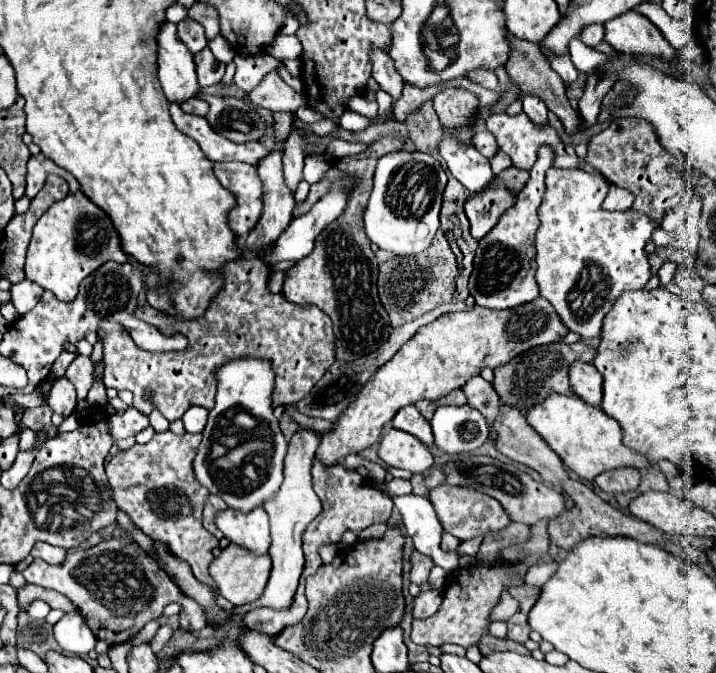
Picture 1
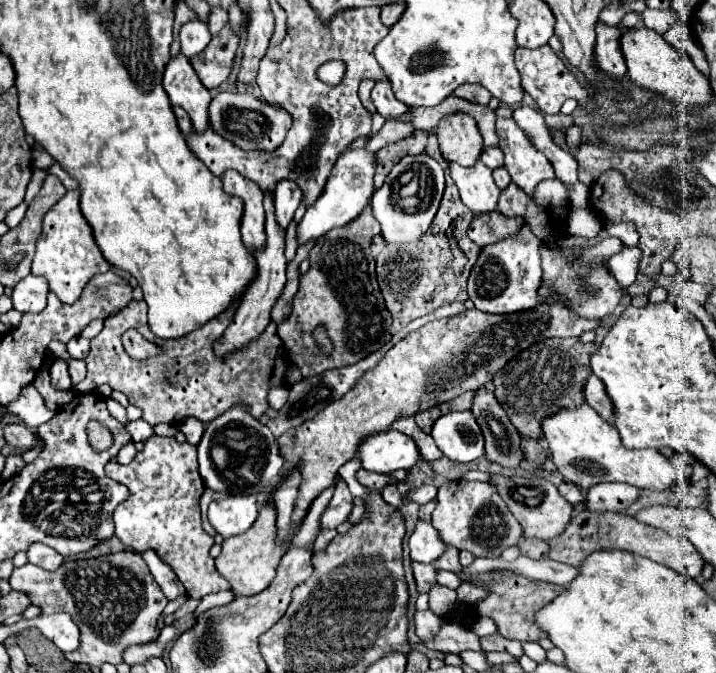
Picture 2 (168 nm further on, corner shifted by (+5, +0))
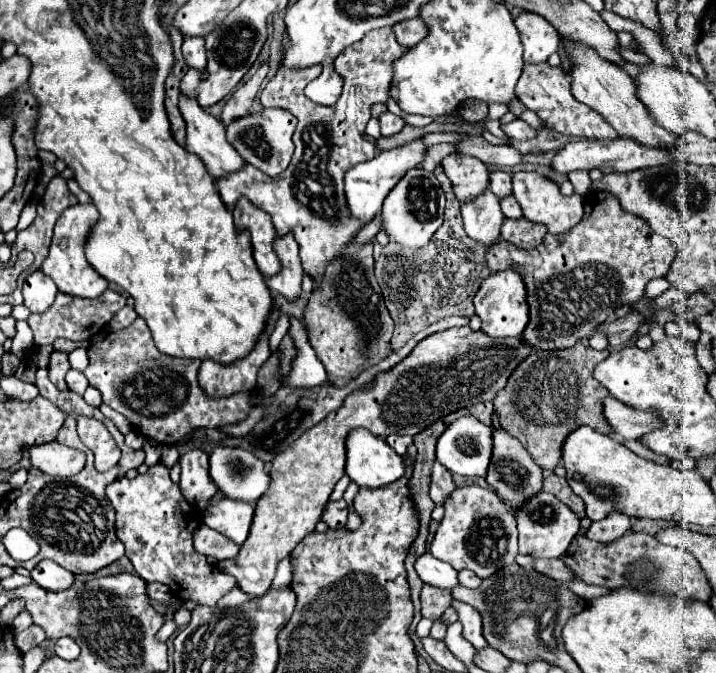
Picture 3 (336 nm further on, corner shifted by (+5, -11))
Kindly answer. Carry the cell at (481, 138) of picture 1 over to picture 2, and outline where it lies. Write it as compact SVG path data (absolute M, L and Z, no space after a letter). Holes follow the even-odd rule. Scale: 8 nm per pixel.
M485 148L485 152L481 154L481 160L491 170L501 168L503 166L503 152L499 148Z

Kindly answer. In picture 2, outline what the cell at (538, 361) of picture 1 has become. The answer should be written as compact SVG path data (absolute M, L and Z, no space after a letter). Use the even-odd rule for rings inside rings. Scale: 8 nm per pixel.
M549 338L533 344L529 350L517 354L495 378L495 398L507 412L521 436L541 440L541 420L557 414L563 408L575 408L585 404L583 386L591 374L589 358L597 352L597 344L583 344L579 338Z

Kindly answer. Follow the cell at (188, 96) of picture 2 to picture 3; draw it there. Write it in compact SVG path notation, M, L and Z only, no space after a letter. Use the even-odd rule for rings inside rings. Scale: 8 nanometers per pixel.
M179 95L179 111L187 123L187 151L203 161L211 177L221 177L229 171L237 171L239 167L243 167L243 159L225 139L225 125L221 123L221 119L209 115L195 99L185 99L185 95Z

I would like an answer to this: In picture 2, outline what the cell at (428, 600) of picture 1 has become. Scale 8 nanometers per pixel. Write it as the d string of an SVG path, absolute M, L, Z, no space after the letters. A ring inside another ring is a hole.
M431 610L415 612L415 634L421 640L431 640L439 632L439 626L441 626L441 618Z

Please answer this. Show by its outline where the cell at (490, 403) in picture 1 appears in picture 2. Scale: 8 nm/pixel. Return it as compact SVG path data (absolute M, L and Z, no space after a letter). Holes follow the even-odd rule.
M477 390L471 412L483 430L487 460L505 468L517 468L525 460L521 450L521 434L509 422L497 398L491 392Z

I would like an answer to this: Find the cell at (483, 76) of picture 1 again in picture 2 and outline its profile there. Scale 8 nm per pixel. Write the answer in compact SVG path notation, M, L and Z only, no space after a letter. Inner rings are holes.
M465 84L461 88L457 88L457 92L453 92L455 96L467 100L467 102L475 102L475 104L481 104L481 106L487 106L491 96L489 92L485 92L485 88L481 88L479 84Z

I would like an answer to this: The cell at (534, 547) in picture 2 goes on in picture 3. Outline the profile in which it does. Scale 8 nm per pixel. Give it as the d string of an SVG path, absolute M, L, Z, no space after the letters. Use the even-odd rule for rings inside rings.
M535 559L533 569L541 575L547 575L547 577L559 581L559 583L573 579L573 573L561 559Z

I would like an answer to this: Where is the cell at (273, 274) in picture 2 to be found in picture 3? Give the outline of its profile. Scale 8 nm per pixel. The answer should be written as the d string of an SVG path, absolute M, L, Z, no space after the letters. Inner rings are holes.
M275 305L267 323L265 323L265 331L261 333L259 341L255 343L253 351L247 357L237 359L227 365L217 363L213 359L203 359L201 369L199 369L199 383L207 395L227 397L237 391L253 389L257 385L257 371L271 355L269 335L273 333L277 319L279 319L279 307Z

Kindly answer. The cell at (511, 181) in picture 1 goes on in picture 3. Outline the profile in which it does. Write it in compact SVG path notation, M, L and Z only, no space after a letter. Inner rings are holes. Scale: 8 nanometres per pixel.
M525 217L505 219L505 223L501 225L501 237L523 249L533 249L533 247L541 245L545 235L547 235L547 231L545 231L545 227L541 227L541 223L533 223Z

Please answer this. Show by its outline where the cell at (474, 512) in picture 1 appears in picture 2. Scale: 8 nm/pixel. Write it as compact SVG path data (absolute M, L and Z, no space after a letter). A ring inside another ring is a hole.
M453 480L443 484L439 488L437 508L433 510L431 524L443 544L455 546L457 550L469 550L473 556L481 558L499 558L505 548L517 546L523 534L519 522L509 512L497 488L493 488L493 484L475 480Z

